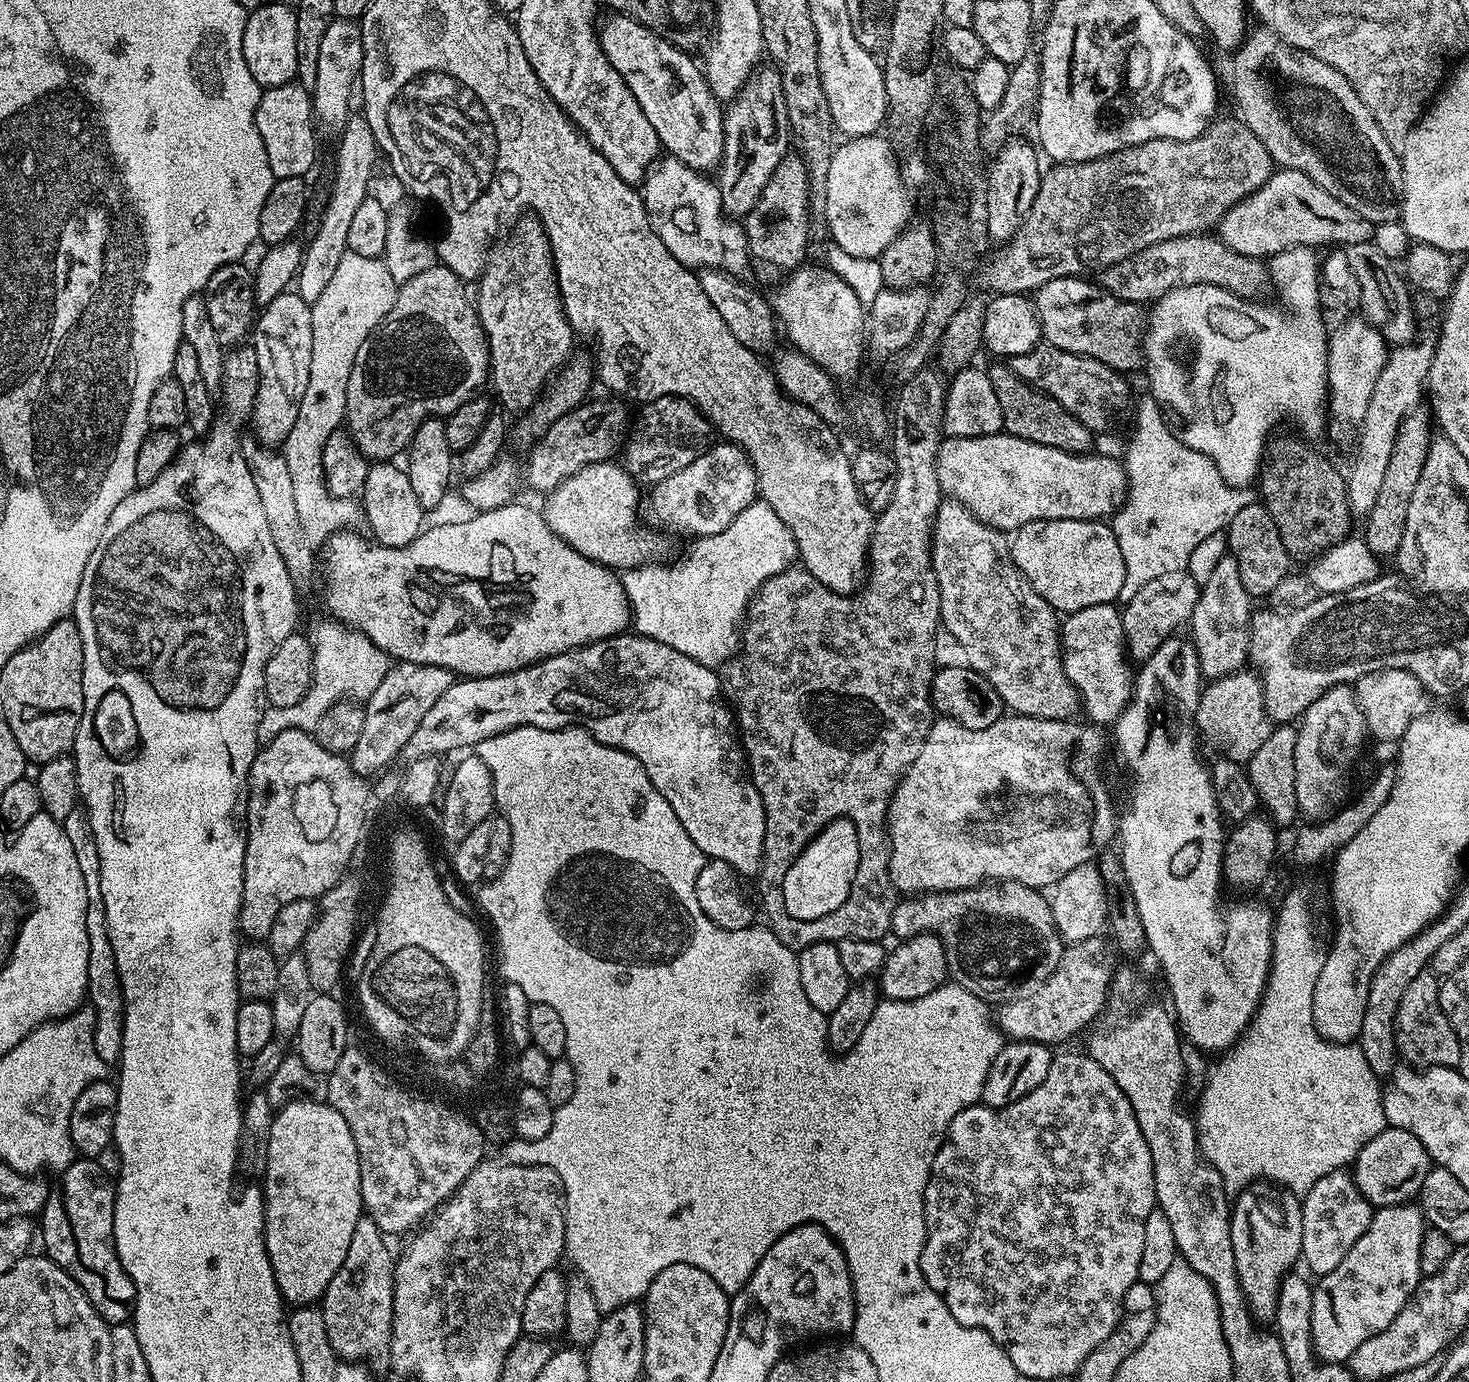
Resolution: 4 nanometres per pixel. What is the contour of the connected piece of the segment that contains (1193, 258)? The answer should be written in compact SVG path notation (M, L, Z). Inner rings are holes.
M1196 233L1152 243L1143 250L1135 252L1130 258L1119 260L1109 269L1105 269L1101 273L1101 287L1120 300L1139 304L1154 302L1170 289L1198 284L1218 286L1244 300L1255 301L1260 298L1260 295L1270 288L1270 276L1268 280L1268 272L1264 269L1265 261L1238 254L1227 248L1223 239L1213 236Z

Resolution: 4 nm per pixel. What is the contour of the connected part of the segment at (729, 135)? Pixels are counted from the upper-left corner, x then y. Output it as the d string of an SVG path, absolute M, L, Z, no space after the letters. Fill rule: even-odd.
M757 67L724 112L724 153L718 169L718 185L721 190L721 206L732 218L747 216L758 202L762 190L766 190L770 174L774 174L790 148L788 111L782 94L782 78L775 67L764 67Z

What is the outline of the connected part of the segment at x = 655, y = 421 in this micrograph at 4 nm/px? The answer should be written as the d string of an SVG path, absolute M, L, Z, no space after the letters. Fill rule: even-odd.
M663 396L657 400L647 401L640 413L635 413L631 421L627 437L622 445L622 467L628 472L637 485L651 486L670 478L670 474L678 474L678 470L686 470L694 458L698 458L707 452L710 447L708 435L713 435L714 429L709 424L708 419L701 412L686 400L680 399L679 396Z

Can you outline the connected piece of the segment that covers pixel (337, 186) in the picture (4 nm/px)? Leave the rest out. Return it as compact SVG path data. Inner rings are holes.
M349 115L338 137L340 145L336 148L335 172L330 184L328 201L324 204L324 213L316 224L316 233L313 234L312 241L304 248L304 257L294 277L294 290L308 304L318 302L322 290L326 290L326 285L330 283L330 277L340 263L342 254L348 249L346 239L351 219L354 218L359 203L369 195L368 182L372 176L376 156L378 160L376 139L363 115Z

